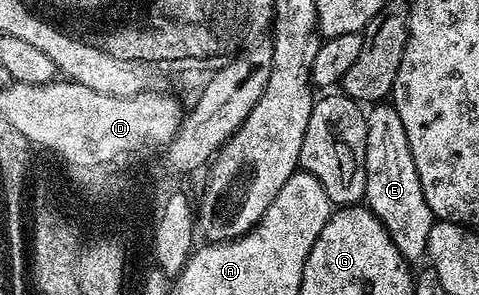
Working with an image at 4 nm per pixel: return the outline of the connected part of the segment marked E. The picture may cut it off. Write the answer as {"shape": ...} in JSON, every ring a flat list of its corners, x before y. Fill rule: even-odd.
{"shape":[[381,101,369,106,366,111,366,189,363,202,368,210,382,221,382,225,390,233,390,241,409,261,424,259,428,253,428,238,434,222,430,205,426,205,426,197,422,193,422,181,418,181,418,169,414,169,414,157,410,157,410,145,406,141,406,129,402,126,402,117,392,108,391,102]]}

